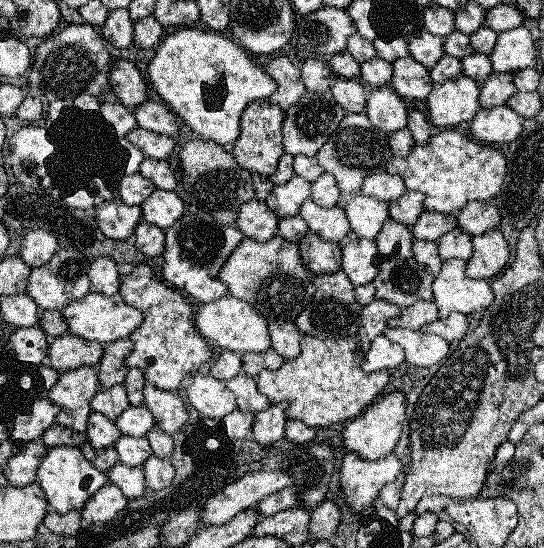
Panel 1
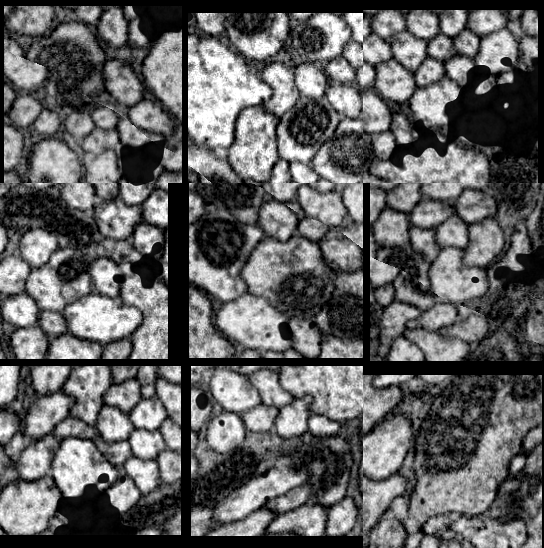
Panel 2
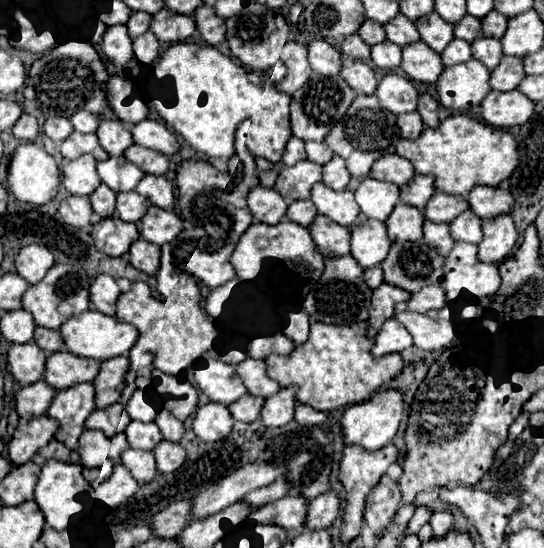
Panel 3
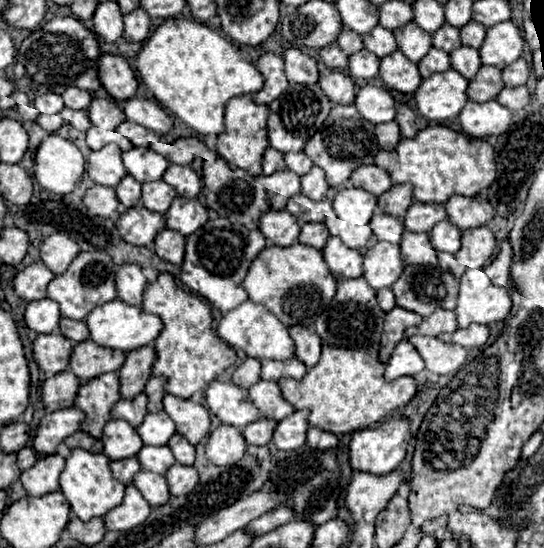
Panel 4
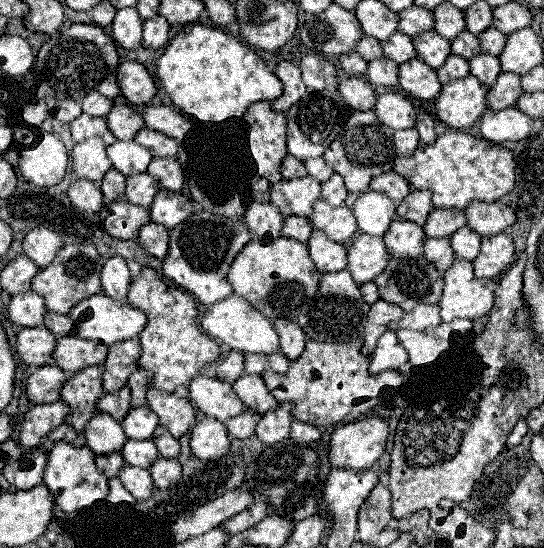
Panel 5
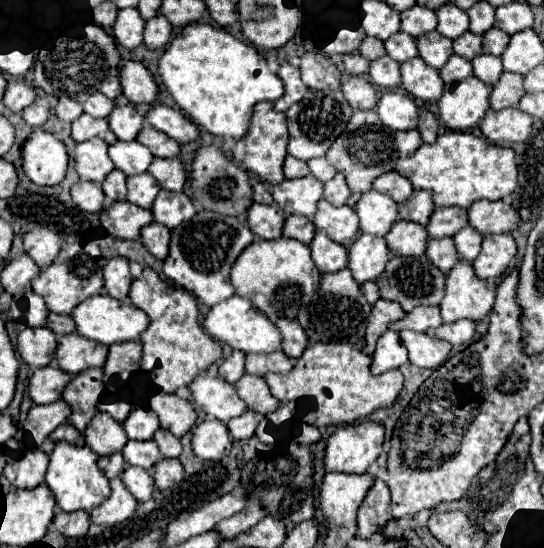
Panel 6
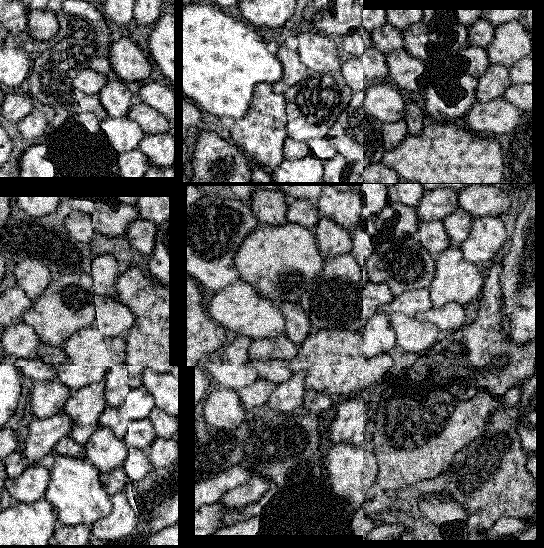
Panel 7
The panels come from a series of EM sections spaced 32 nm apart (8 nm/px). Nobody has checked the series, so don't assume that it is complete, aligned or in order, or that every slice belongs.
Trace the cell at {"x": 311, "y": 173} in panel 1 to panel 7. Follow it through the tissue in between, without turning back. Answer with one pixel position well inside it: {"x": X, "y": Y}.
{"x": 322, "y": 149}

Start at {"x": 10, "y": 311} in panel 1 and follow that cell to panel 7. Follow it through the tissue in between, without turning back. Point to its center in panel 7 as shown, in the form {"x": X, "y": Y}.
{"x": 19, "y": 340}

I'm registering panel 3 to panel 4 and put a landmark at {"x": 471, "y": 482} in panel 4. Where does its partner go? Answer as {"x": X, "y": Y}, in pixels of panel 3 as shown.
{"x": 460, "y": 458}

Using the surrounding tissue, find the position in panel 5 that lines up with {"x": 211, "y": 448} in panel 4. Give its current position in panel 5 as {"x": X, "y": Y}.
{"x": 194, "y": 441}

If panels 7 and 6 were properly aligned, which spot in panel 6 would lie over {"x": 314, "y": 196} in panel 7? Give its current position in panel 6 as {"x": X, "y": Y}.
{"x": 312, "y": 211}

